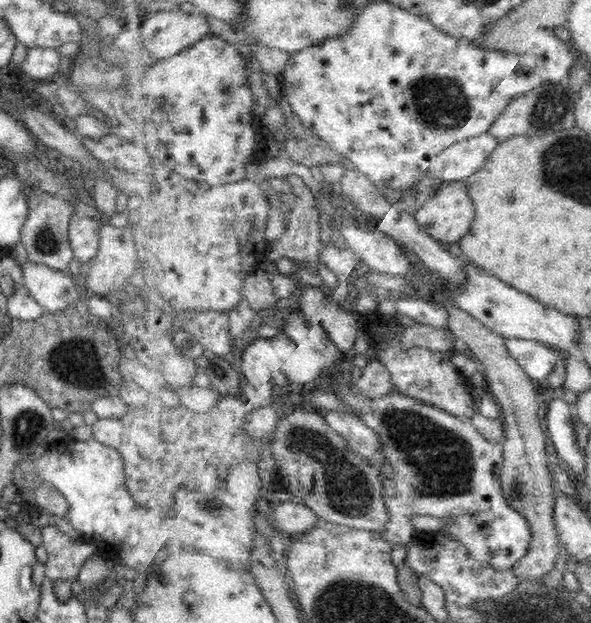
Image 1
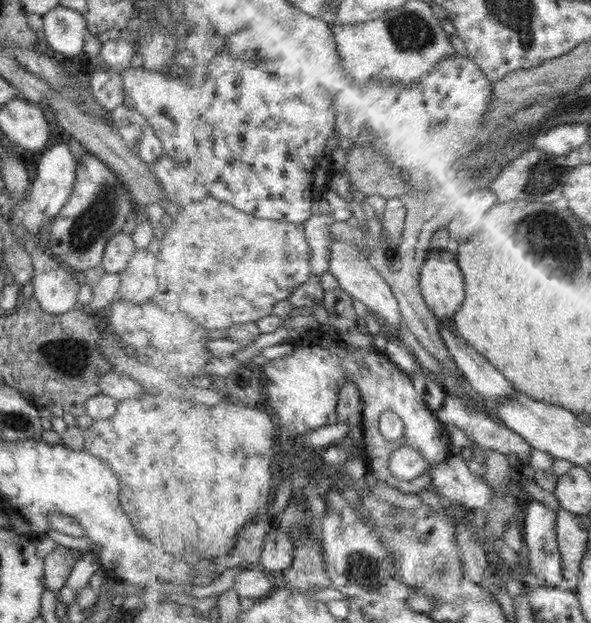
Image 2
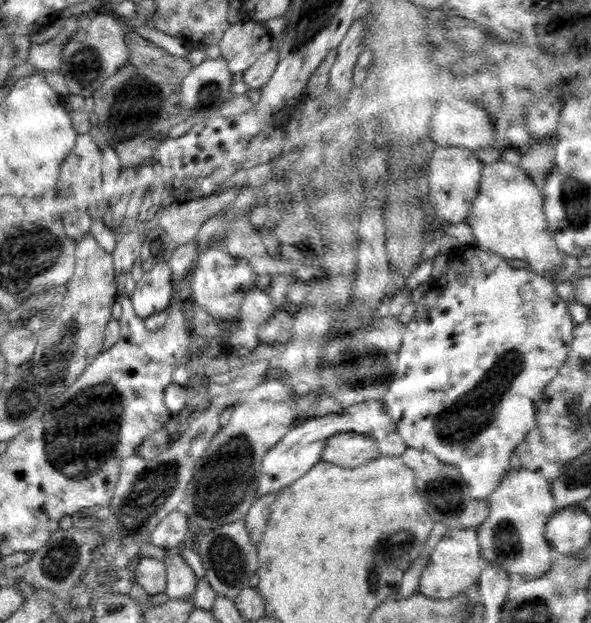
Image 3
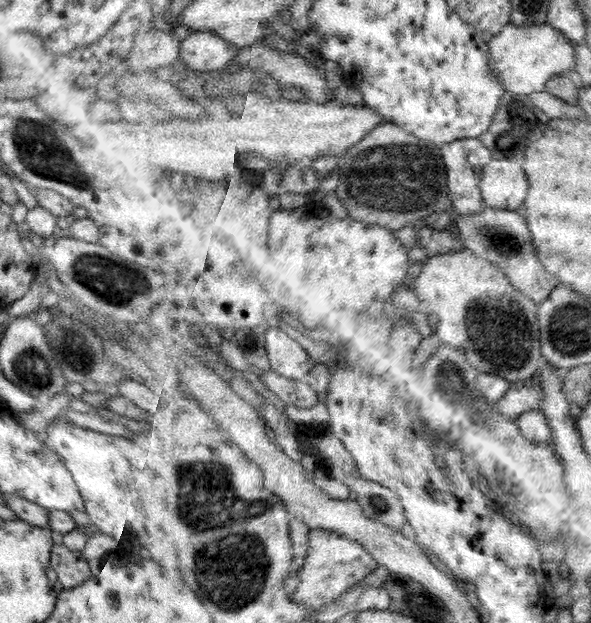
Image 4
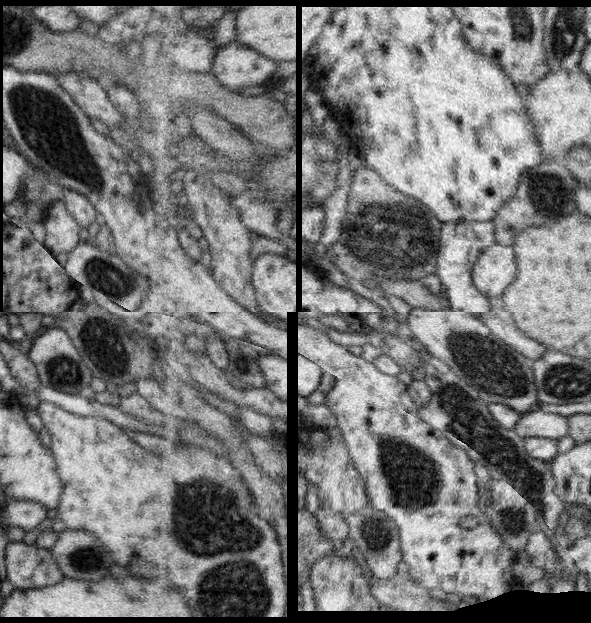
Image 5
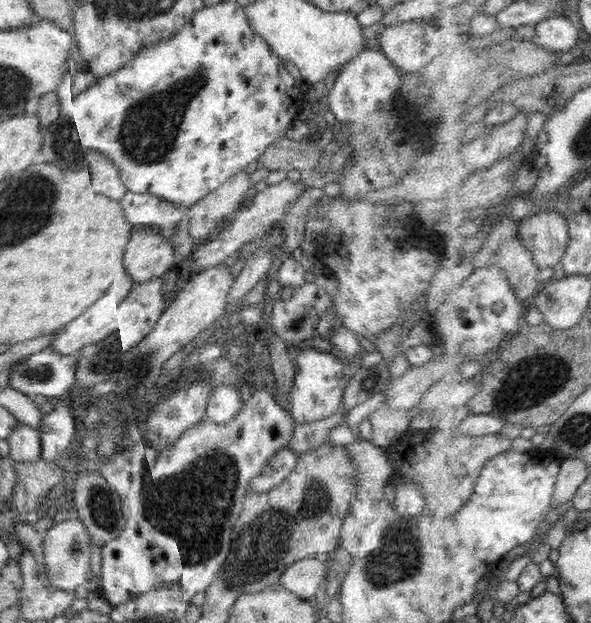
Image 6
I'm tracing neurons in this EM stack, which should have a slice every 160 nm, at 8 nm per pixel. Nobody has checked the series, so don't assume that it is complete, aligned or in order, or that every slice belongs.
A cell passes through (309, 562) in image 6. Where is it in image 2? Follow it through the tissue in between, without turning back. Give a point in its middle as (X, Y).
(253, 583)

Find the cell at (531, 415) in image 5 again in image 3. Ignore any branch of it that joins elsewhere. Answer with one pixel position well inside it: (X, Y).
(181, 583)

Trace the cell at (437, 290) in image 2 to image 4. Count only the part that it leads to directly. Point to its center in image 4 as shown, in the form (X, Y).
(505, 182)

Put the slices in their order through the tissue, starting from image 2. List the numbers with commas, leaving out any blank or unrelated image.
2, 1, 6, 3, 5, 4

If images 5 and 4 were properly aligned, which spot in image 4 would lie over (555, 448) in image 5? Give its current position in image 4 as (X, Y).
(555, 427)

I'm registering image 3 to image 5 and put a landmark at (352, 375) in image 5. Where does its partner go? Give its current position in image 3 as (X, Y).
(148, 375)

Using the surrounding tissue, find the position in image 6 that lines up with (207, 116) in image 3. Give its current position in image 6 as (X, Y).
(520, 309)

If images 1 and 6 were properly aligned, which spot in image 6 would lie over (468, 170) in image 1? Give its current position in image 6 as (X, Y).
(142, 214)

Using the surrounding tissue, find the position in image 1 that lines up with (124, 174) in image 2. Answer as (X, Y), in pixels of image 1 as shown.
(79, 165)

